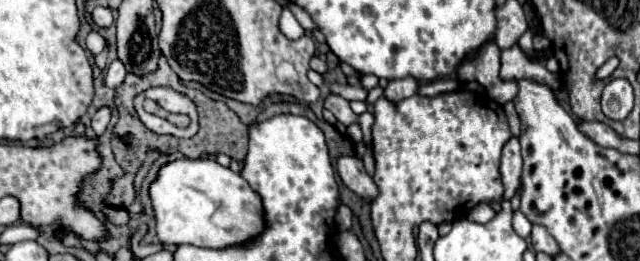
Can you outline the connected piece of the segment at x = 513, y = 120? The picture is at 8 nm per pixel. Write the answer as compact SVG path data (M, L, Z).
M512 101L507 102L504 106L503 109L505 111L505 115L507 117L507 122L510 127L510 131L513 136L519 138L521 134L521 129L520 129L520 119L519 116L517 115L515 111L515 107L513 105Z

